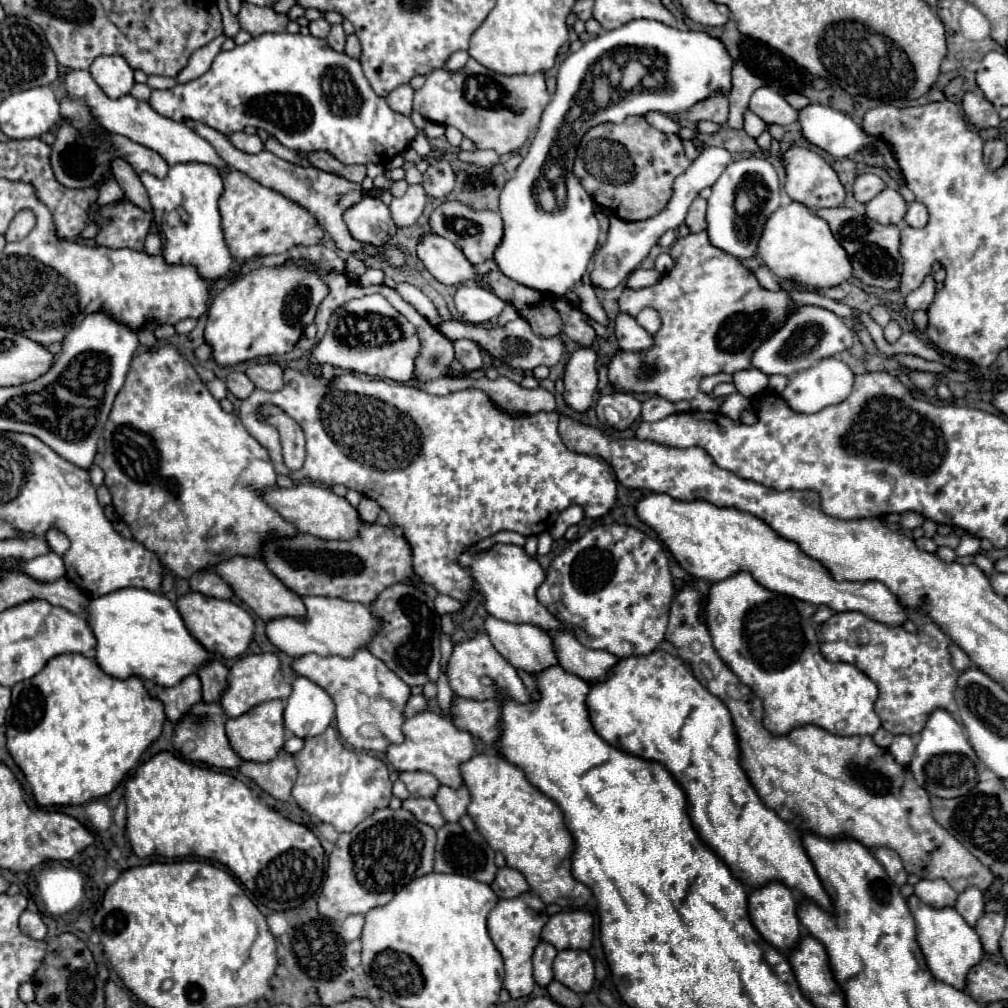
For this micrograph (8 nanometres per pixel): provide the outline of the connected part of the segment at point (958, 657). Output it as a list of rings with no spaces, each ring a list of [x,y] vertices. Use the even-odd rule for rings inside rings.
[[[950,643],[950,657],[952,657],[952,665],[958,671],[964,671],[964,669],[968,669],[972,665],[972,659],[956,643]]]

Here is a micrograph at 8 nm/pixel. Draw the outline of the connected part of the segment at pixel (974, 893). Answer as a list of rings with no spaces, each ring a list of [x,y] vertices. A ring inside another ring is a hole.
[[[968,887],[964,893],[958,895],[956,901],[956,911],[964,917],[964,921],[968,921],[968,925],[972,925],[972,929],[976,927],[976,921],[982,917],[984,913],[984,893],[976,887]]]

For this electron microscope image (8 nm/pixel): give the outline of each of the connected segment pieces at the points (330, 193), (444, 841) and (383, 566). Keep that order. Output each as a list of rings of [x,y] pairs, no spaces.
[[[184,119],[186,127],[190,127],[192,131],[196,131],[200,137],[204,137],[210,145],[214,145],[214,149],[218,151],[218,155],[234,169],[246,173],[248,177],[256,179],[258,183],[274,189],[274,191],[280,191],[282,195],[286,195],[288,199],[300,203],[302,207],[306,207],[318,221],[320,225],[332,235],[332,239],[336,241],[336,245],[346,251],[346,253],[358,253],[358,251],[364,251],[364,253],[370,253],[370,255],[384,255],[392,265],[400,267],[404,265],[404,255],[400,249],[390,249],[386,251],[384,247],[372,247],[372,245],[364,245],[356,239],[352,239],[352,235],[348,233],[344,221],[342,221],[342,211],[354,203],[358,203],[362,199],[362,185],[360,183],[354,183],[354,181],[348,181],[340,175],[334,175],[334,173],[326,173],[326,171],[320,171],[320,169],[314,169],[314,167],[300,167],[300,165],[294,165],[290,161],[284,161],[276,155],[272,155],[270,151],[260,151],[256,155],[250,155],[250,153],[240,153],[240,149],[236,149],[232,145],[232,141],[228,141],[228,137],[216,129],[210,129],[208,125],[204,123],[198,123],[198,121],[192,121],[192,119]]]
[[[446,823],[444,827],[438,829],[438,843],[436,843],[436,863],[434,863],[436,873],[458,873],[472,877],[482,883],[492,883],[496,877],[498,867],[494,865],[494,849],[480,837],[478,831],[464,831],[460,823]]]
[[[362,523],[360,537],[352,541],[324,541],[300,533],[294,539],[272,539],[264,545],[264,563],[292,591],[300,595],[338,597],[370,605],[388,585],[416,585],[420,577],[412,569],[412,549],[404,537],[396,537],[390,527]]]

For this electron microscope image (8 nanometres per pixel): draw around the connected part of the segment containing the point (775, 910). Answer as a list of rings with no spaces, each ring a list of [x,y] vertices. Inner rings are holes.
[[[768,883],[762,889],[754,889],[748,897],[748,913],[752,919],[752,925],[758,929],[758,933],[776,949],[790,953],[796,947],[796,941],[802,937],[800,919],[798,919],[798,899],[792,895],[792,891],[782,883]]]

